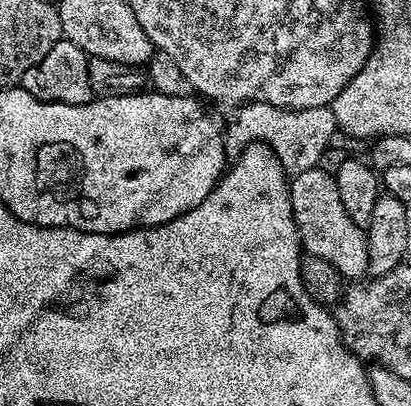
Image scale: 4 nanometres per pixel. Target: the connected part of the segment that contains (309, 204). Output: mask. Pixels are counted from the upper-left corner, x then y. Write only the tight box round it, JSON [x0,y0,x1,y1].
[290,167,368,279]

